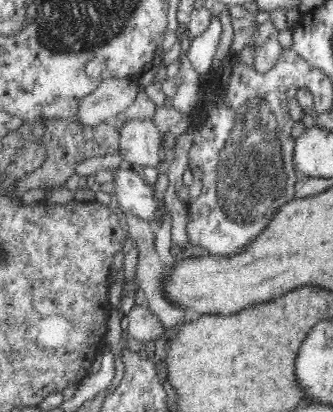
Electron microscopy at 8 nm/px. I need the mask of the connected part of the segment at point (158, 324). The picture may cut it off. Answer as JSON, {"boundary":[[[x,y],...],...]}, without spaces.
{"boundary":[[[145,304],[141,306],[134,305],[124,321],[125,336],[136,338],[142,343],[162,338],[168,327]]]}

